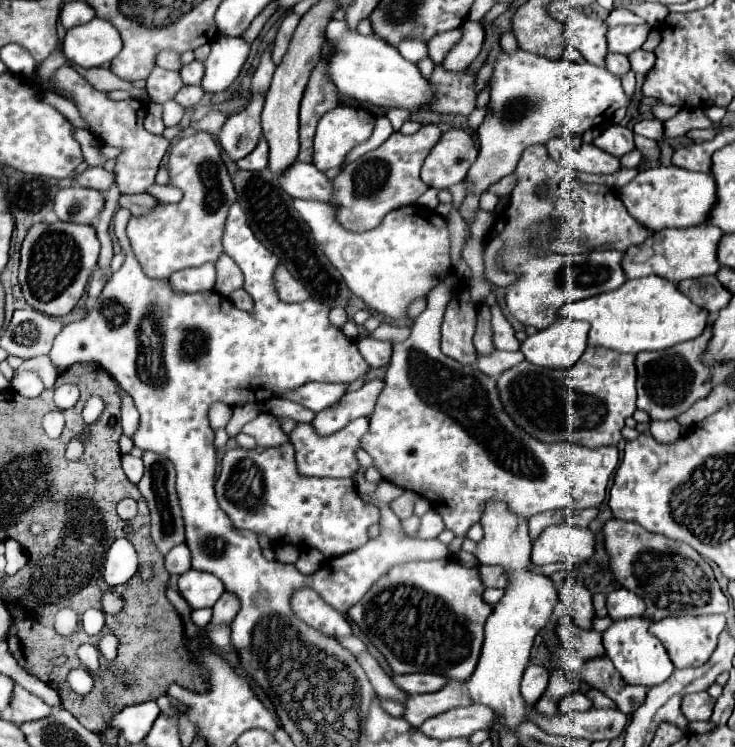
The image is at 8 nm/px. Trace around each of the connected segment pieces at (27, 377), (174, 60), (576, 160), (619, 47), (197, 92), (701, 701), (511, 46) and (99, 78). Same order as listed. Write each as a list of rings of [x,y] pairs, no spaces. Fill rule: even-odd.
[[[21,372],[21,374],[13,380],[13,388],[15,388],[19,394],[27,396],[27,398],[35,398],[35,396],[39,396],[39,394],[45,390],[41,378],[39,378],[35,372]]]
[[[161,50],[157,54],[157,66],[165,68],[165,70],[181,70],[181,56],[179,52],[173,52],[173,50]]]
[[[583,144],[579,150],[569,148],[563,154],[561,160],[563,166],[571,168],[571,170],[579,170],[579,172],[589,172],[589,174],[615,174],[621,170],[621,160],[603,152],[601,148],[593,146],[593,144]]]
[[[621,24],[615,26],[607,32],[609,40],[609,50],[619,52],[619,54],[631,54],[643,46],[649,34],[649,24],[645,26],[631,26],[631,24]]]
[[[183,86],[177,94],[175,94],[175,102],[177,104],[181,104],[183,108],[193,108],[193,106],[197,106],[199,104],[199,100],[203,98],[203,88],[199,88],[199,86]]]
[[[695,692],[681,700],[681,712],[687,720],[709,720],[713,714],[713,704],[715,700],[707,696],[707,692]]]
[[[511,30],[500,35],[499,43],[501,48],[506,52],[514,52],[518,48],[517,41]]]
[[[73,66],[77,68],[77,72],[81,76],[85,76],[85,80],[95,88],[95,90],[101,90],[101,92],[111,92],[111,90],[127,90],[131,92],[133,98],[139,98],[141,96],[141,90],[139,88],[133,88],[129,82],[117,78],[109,68],[93,68],[93,70],[83,70],[79,66]]]

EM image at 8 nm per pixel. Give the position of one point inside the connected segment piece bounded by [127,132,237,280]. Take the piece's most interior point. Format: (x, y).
(171, 237)

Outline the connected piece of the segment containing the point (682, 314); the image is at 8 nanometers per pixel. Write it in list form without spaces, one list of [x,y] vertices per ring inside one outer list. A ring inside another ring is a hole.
[[[661,276],[627,280],[621,288],[613,292],[563,306],[559,316],[589,322],[591,346],[603,346],[625,354],[667,350],[681,342],[693,340],[703,334],[709,320],[709,312],[705,308],[695,306],[685,294],[679,292],[677,284]]]

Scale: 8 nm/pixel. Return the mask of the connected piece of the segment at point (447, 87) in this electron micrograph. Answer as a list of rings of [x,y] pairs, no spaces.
[[[435,66],[435,72],[429,80],[431,88],[435,90],[435,98],[427,104],[425,110],[459,116],[469,116],[475,110],[475,76],[469,72],[451,74],[441,66]]]

